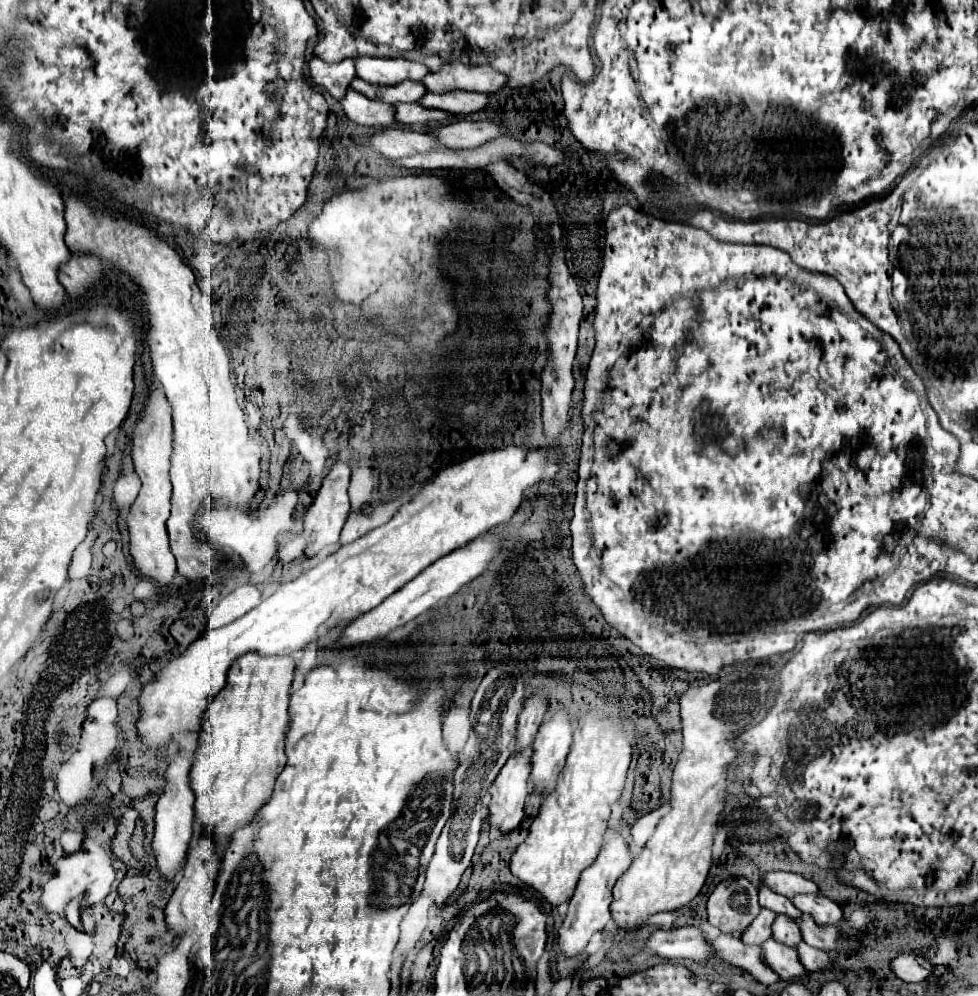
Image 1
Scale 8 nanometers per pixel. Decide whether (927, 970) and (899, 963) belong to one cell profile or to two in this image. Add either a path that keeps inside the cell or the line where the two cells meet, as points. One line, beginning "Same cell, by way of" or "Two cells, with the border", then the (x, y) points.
Same cell, by way of (925, 972)

